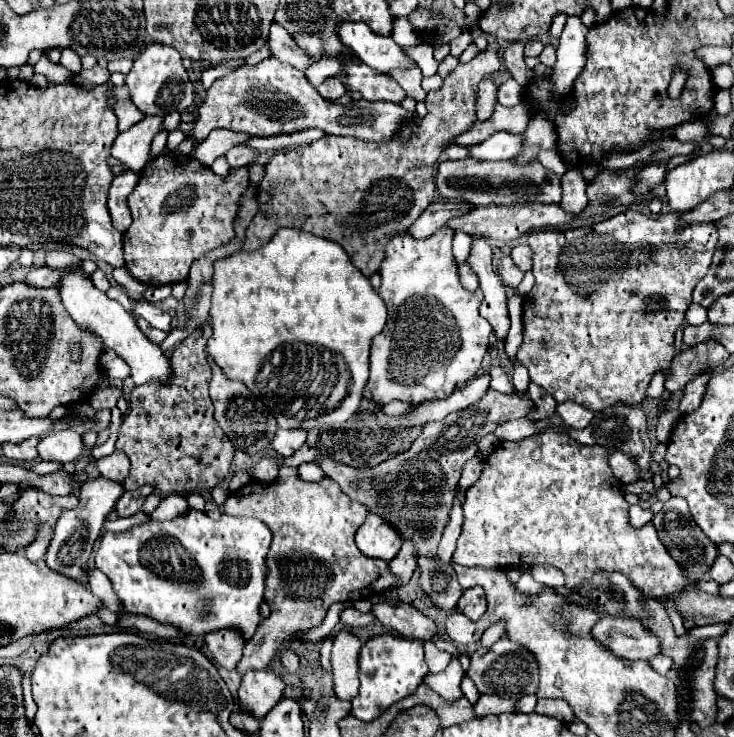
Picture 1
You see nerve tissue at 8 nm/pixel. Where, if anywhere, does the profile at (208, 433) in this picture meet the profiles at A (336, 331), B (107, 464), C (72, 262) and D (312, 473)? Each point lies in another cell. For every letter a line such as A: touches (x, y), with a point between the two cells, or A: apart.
A: touches (207, 339)
B: touches (129, 460)
C: touches (157, 379)
D: apart

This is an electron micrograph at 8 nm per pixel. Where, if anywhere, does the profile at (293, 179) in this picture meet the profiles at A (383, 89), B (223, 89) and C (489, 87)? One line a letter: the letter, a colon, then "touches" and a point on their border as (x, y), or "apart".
A: apart
B: touches (358, 138)
C: touches (476, 98)

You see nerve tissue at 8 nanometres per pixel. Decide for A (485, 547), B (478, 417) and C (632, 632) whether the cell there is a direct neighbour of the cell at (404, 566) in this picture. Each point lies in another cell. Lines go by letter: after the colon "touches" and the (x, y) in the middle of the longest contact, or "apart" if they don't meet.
A: apart
B: touches (414, 551)
C: apart

